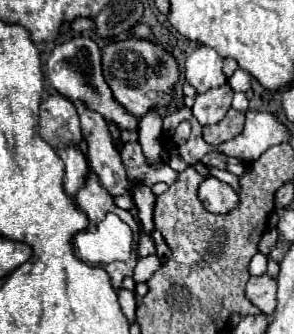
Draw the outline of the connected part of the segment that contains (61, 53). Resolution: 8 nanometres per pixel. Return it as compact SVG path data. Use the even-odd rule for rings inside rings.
M78 36L78 38L72 38L64 44L58 44L52 54L48 56L48 62L46 62L46 68L48 68L48 80L50 84L66 98L70 100L82 100L90 110L94 112L100 112L106 120L112 120L116 122L118 128L122 130L138 130L138 118L128 114L112 96L112 90L108 88L108 84L104 82L104 76L102 76L102 66L100 66L100 48L94 40L90 38L84 38L84 36Z

